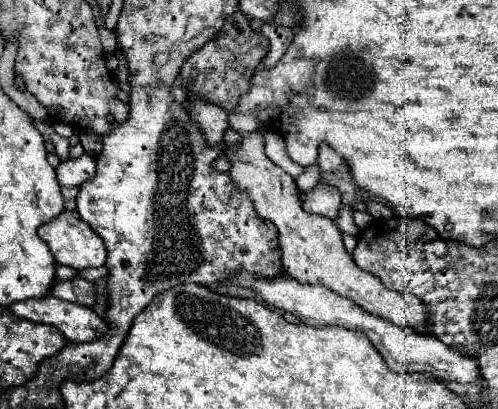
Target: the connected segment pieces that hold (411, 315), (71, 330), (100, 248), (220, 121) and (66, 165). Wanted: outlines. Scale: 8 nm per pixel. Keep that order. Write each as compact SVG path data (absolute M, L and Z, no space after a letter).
M254 132L242 138L240 148L228 148L226 156L232 162L230 176L232 182L246 190L252 198L256 212L260 218L276 224L280 232L280 250L282 250L282 266L288 276L298 280L300 284L322 284L332 292L354 300L360 308L380 318L386 318L398 326L412 328L418 334L430 334L428 330L428 308L412 294L402 294L396 290L384 288L380 278L356 266L352 256L346 252L342 242L342 232L334 224L334 220L310 214L302 210L302 200L292 176L288 176L280 166L276 166L264 154L264 138L262 132Z
M56 296L16 302L10 310L20 318L56 326L70 342L92 342L108 332L108 324L92 308L60 300Z
M62 212L58 218L50 220L48 224L42 224L38 234L48 244L48 248L52 250L58 264L70 266L74 270L98 268L98 266L106 264L106 254L108 252L104 248L104 242L92 232L92 226L88 226L88 222L80 220L78 212Z
M192 94L190 98L192 98L192 104L188 104L188 110L192 114L192 120L196 120L196 124L204 132L208 144L222 144L224 132L228 128L228 114L222 108L210 102L204 102Z
M82 154L80 158L68 158L60 162L56 168L56 178L60 186L72 188L72 186L80 186L82 182L90 180L94 172L96 172L94 158L90 154Z

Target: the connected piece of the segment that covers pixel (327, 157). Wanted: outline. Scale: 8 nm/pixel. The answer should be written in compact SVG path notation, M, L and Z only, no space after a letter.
M320 144L320 158L318 158L318 166L322 168L322 172L334 172L338 170L342 164L342 156L332 150L330 144Z

